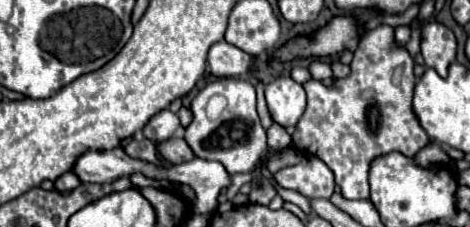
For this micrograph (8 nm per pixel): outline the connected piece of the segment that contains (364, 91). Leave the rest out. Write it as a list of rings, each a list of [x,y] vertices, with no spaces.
[[[380,25],[362,37],[350,69],[352,73],[346,79],[336,79],[332,87],[316,79],[304,83],[308,107],[296,125],[292,143],[300,153],[314,155],[332,169],[346,199],[368,199],[372,161],[392,151],[414,157],[428,145],[428,135],[412,111],[414,61],[406,49],[394,47],[390,25]]]

